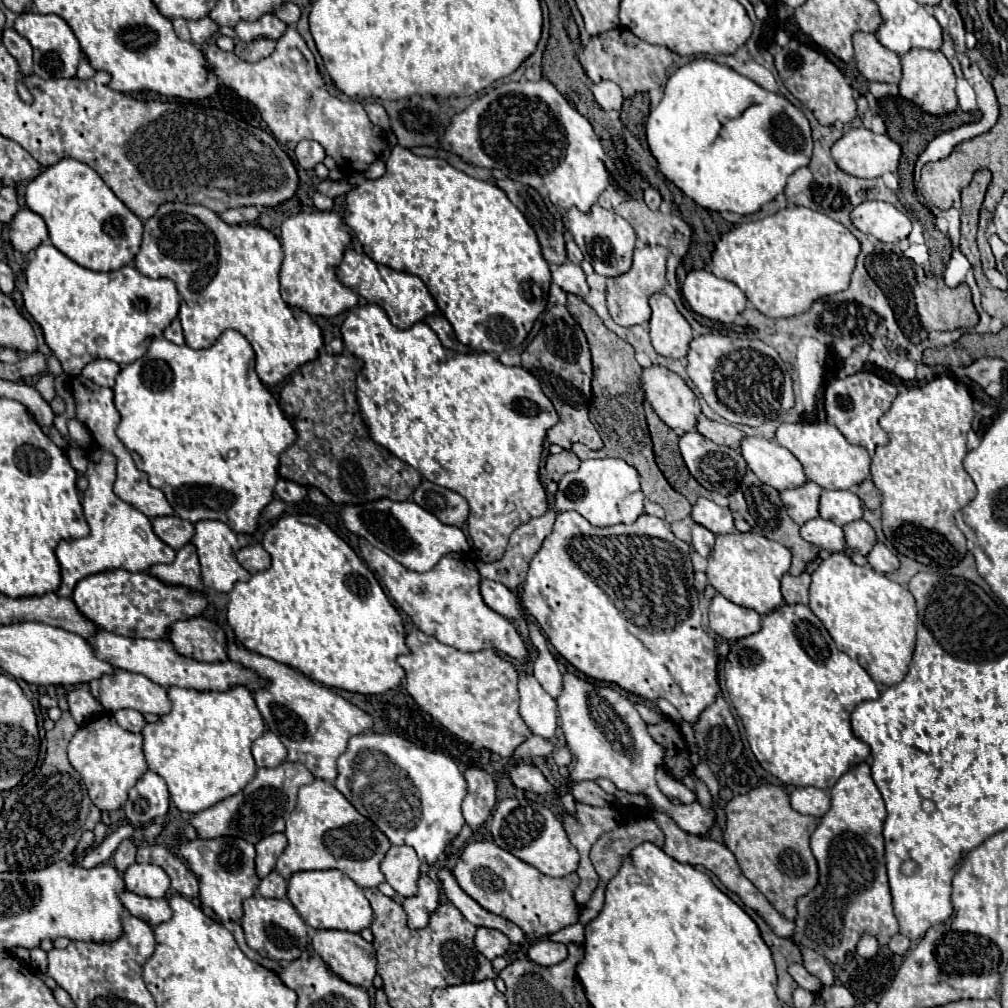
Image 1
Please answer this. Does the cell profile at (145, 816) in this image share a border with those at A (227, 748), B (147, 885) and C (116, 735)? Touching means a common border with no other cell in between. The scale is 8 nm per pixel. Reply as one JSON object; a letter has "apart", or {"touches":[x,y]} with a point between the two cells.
{"A":{"touches":[165,783]},"B":"apart","C":{"touches":[132,787]}}

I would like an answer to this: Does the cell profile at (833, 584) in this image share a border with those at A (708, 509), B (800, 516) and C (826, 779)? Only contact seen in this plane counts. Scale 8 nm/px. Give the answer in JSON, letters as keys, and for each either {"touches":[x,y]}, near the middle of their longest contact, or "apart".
{"A":"apart","B":"apart","C":{"touches":[840,649]}}

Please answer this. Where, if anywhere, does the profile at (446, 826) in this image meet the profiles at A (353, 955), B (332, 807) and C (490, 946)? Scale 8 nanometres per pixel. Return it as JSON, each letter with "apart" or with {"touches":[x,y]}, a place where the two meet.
{"A":"apart","B":{"touches":[361,813]},"C":"apart"}

